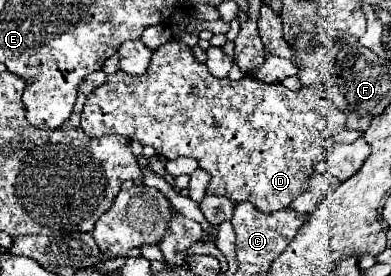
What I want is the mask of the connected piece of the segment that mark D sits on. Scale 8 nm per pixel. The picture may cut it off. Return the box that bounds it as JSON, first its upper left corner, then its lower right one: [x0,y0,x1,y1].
[81,41,371,213]

